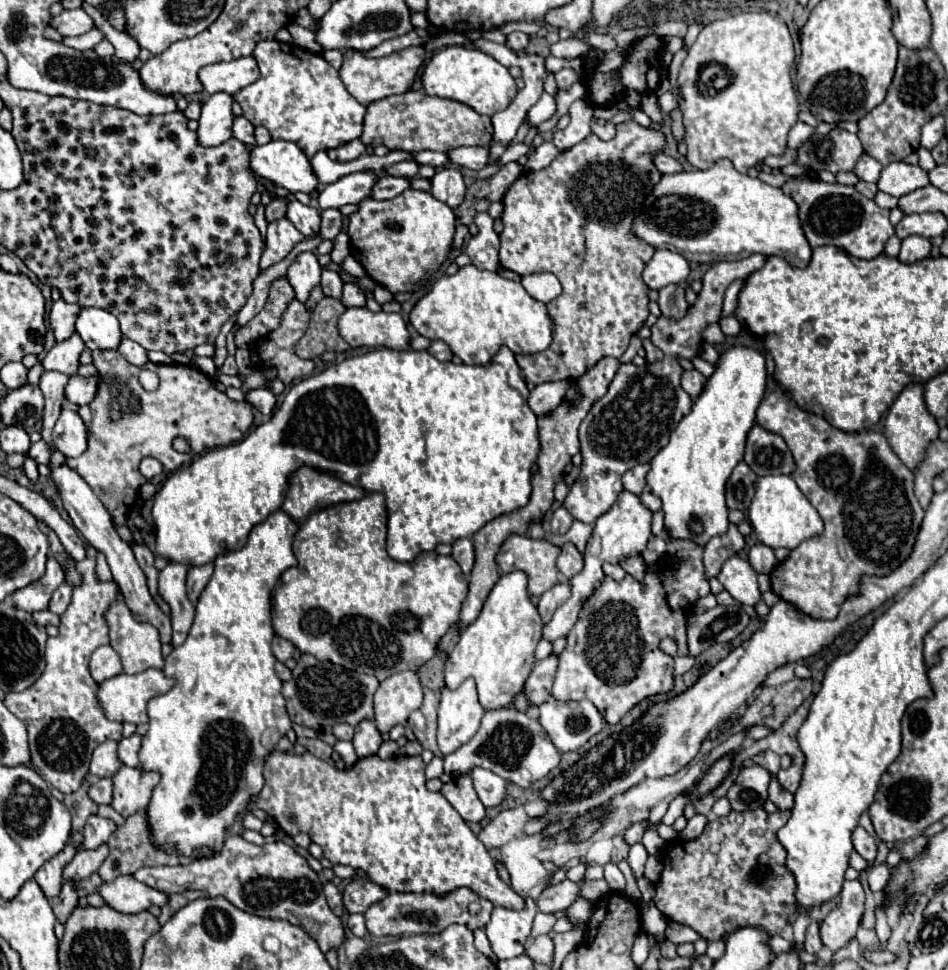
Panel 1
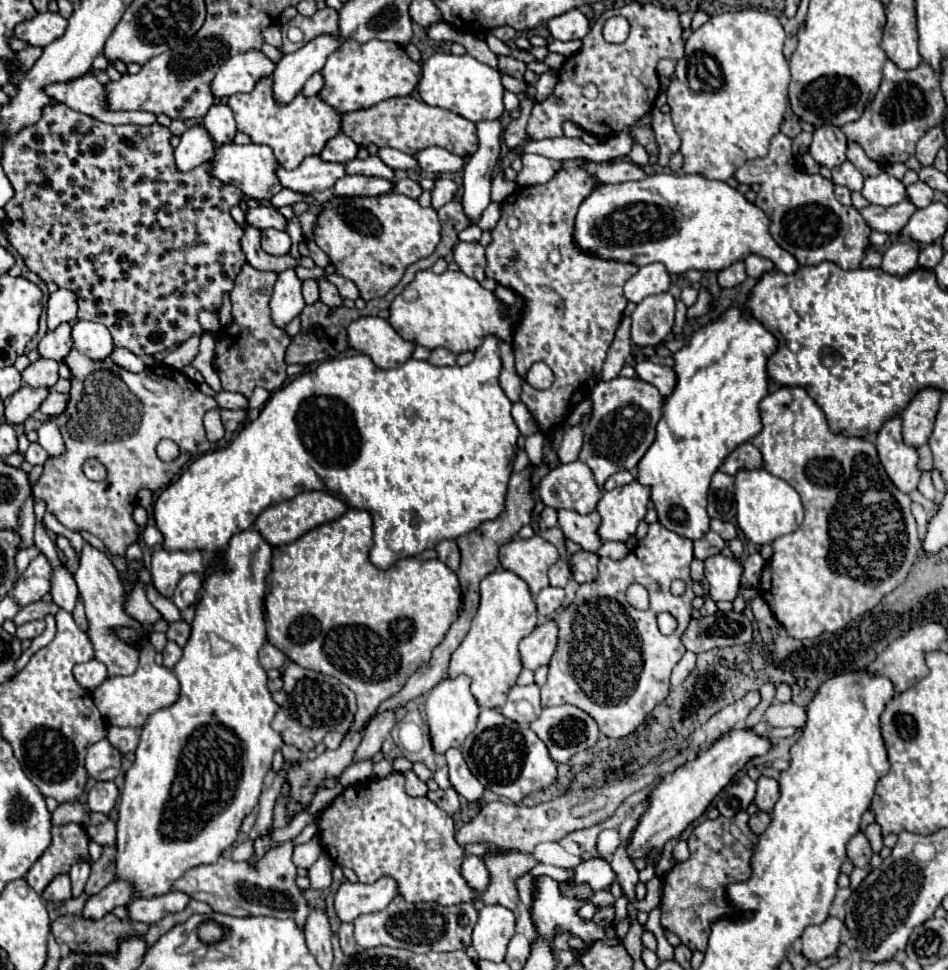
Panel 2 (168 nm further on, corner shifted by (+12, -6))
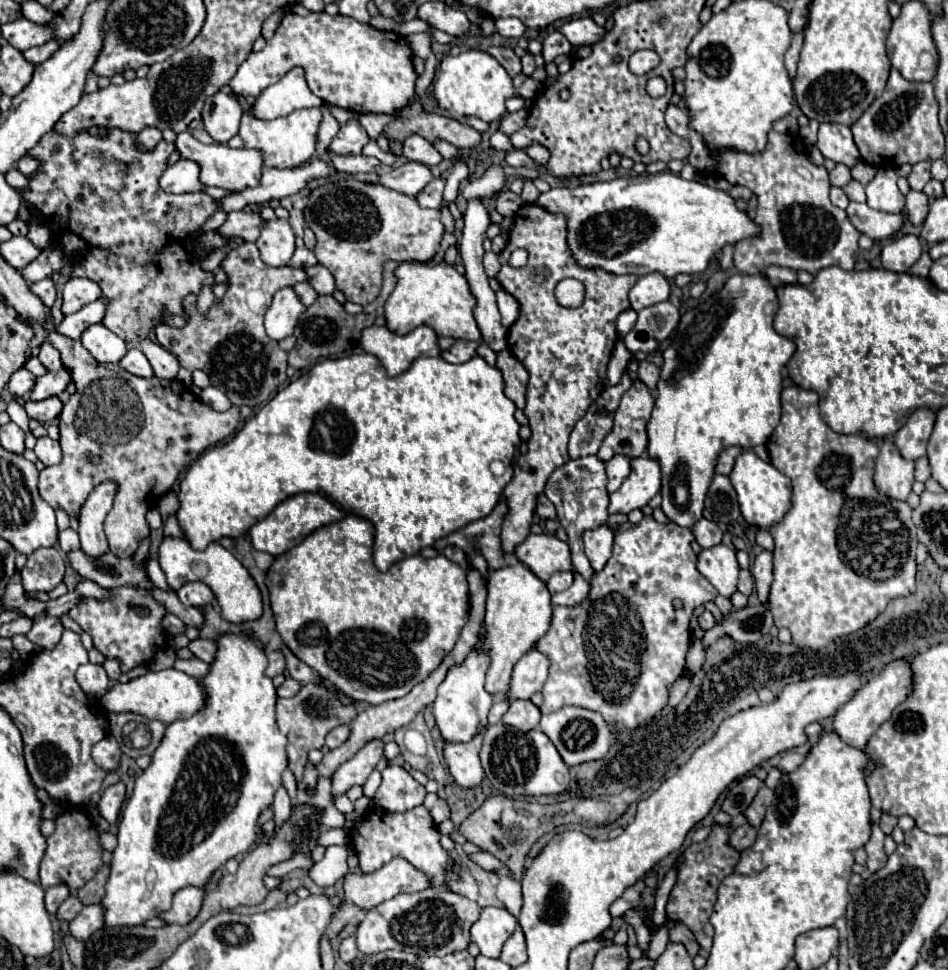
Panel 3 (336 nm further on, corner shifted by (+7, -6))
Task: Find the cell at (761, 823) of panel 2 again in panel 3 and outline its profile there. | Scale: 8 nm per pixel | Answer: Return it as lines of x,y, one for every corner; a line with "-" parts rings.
747,824
735,828
729,836
729,846
735,848
735,850
745,850
747,846
751,846
755,842
755,834
757,834
757,828
751,828

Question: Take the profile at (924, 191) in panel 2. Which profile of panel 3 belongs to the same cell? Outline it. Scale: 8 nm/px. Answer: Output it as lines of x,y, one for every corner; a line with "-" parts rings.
911,190
907,194
907,204
905,204
905,212
907,212
907,220
913,226
921,226
927,218
929,212
929,198
923,192
915,192

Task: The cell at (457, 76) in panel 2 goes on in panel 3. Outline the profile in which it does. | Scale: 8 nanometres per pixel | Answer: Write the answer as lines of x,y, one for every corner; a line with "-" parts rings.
465,50
459,56
445,56
435,78
435,98
451,118
477,116
483,122
499,120
507,114
505,100
515,94
517,88
513,86
509,72
483,50

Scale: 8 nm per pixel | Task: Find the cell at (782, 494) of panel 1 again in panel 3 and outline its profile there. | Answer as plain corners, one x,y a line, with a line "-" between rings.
743,450
735,458
729,480
737,492
741,514
745,516
749,526
769,528
771,524
779,522
779,518
783,518
783,514
791,506
791,480
785,474
781,474
775,466
761,460
753,450

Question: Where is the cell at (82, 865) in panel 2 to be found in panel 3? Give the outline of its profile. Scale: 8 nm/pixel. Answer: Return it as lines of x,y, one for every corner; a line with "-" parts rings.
69,896
61,906
59,906
59,910
57,910
57,918
63,922
71,922
77,914
79,914
79,910
81,910
83,906
81,906
81,902
77,900
77,896

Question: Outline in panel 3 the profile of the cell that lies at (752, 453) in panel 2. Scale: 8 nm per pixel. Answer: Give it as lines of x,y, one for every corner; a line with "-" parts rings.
729,446
729,448
725,448
725,450
719,454
719,458
717,458
715,472
717,472
717,474
729,474
731,468
733,468
735,458
737,458
739,454
741,454
741,448
739,448
739,446

